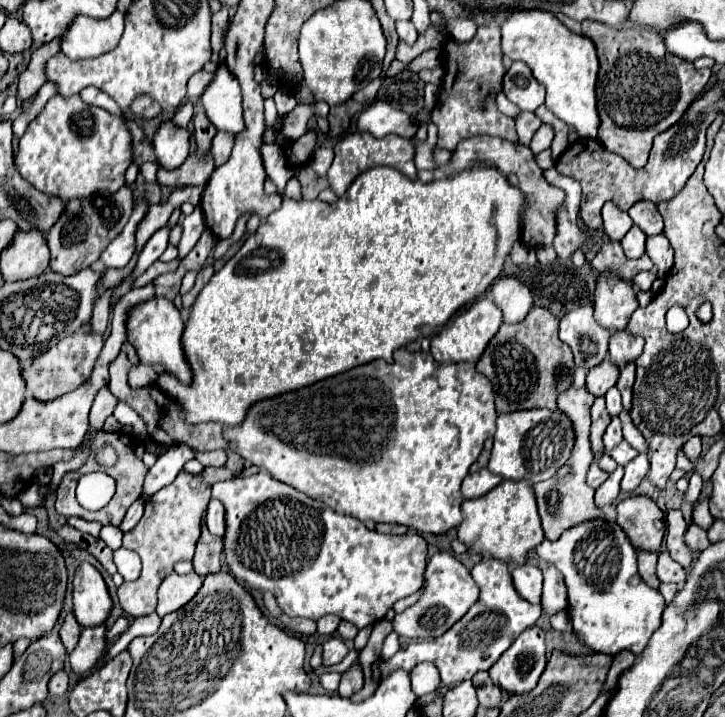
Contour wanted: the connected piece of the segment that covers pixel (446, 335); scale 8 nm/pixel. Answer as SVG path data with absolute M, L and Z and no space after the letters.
M486 296L478 298L468 310L454 316L448 322L448 326L432 338L434 360L440 364L450 364L450 362L472 362L472 364L476 364L480 360L480 356L484 354L484 348L488 346L488 342L496 336L500 324L502 324L500 308Z

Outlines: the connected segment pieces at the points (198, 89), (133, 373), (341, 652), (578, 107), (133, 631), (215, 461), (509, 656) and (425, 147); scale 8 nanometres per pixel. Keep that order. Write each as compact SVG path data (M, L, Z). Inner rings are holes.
M200 70L200 72L196 72L190 80L188 80L188 100L196 100L202 92L204 92L204 88L208 86L208 80L212 78L212 74L208 74L208 72L204 72L204 70Z
M138 364L136 368L130 370L130 386L144 386L144 384L154 384L154 382L156 382L156 374L146 364Z
M334 636L334 638L330 638L328 642L324 642L324 666L338 664L346 654L348 654L348 648L346 648L346 644L342 642L342 638Z
M516 12L502 28L502 52L512 60L524 60L536 80L546 86L546 108L552 110L570 128L576 128L580 138L596 140L600 128L598 102L596 102L596 80L600 60L596 46L588 36L570 32L550 12Z
M148 614L148 616L138 616L138 618L134 618L134 622L128 626L128 630L108 648L108 652L106 652L106 656L104 656L104 662L110 660L112 656L116 656L118 652L126 650L128 644L130 644L134 638L138 638L138 636L150 636L150 634L154 634L158 628L160 628L160 616L158 616L158 614Z
M194 450L194 458L204 464L204 466L222 466L226 462L226 452L224 450L214 450L214 452L200 452L200 450Z
M532 626L516 638L516 642L492 664L488 672L492 682L508 694L524 694L536 688L544 666L544 632Z
M430 122L428 124L428 138L420 146L416 146L416 156L414 164L418 170L434 170L436 164L432 162L432 150L436 146L436 126Z

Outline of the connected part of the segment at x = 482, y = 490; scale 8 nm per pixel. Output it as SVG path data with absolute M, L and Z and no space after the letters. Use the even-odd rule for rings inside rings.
M488 468L478 470L476 474L468 474L462 482L462 496L464 498L480 498L484 494L488 494L492 488L496 488L502 482L500 476L492 474Z

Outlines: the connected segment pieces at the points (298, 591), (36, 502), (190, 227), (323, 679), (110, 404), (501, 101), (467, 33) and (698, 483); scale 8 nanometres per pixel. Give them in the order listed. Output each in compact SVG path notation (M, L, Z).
M268 472L216 482L212 498L218 498L226 508L222 562L228 566L228 572L248 588L272 592L286 616L318 620L324 614L336 614L356 628L364 628L382 620L396 600L414 594L422 586L428 542L420 532L398 536L368 530L360 520L336 514L326 504L274 480Z
M30 484L22 494L20 494L20 500L26 508L32 508L32 506L42 506L42 498L38 494L38 486L36 484Z
M196 206L194 212L182 220L182 228L184 228L184 232L182 232L182 240L180 240L180 244L178 244L180 258L184 258L184 256L194 248L194 244L198 242L200 234L202 234L204 228L206 228L200 206Z
M322 672L322 674L320 674L320 684L322 684L326 690L336 690L338 684L340 684L340 678L342 678L340 672Z
M102 386L94 398L94 404L92 404L92 410L89 413L89 425L94 430L100 430L106 416L110 416L112 410L114 410L114 396L106 386Z
M500 92L496 97L496 105L500 112L514 119L520 114L520 109L510 102L503 92Z
M453 18L445 26L446 32L458 42L469 42L474 37L477 25L472 20Z
M692 472L690 474L690 486L688 486L688 492L686 492L686 500L690 504L694 504L694 500L700 494L700 490L702 490L702 476L698 472Z

